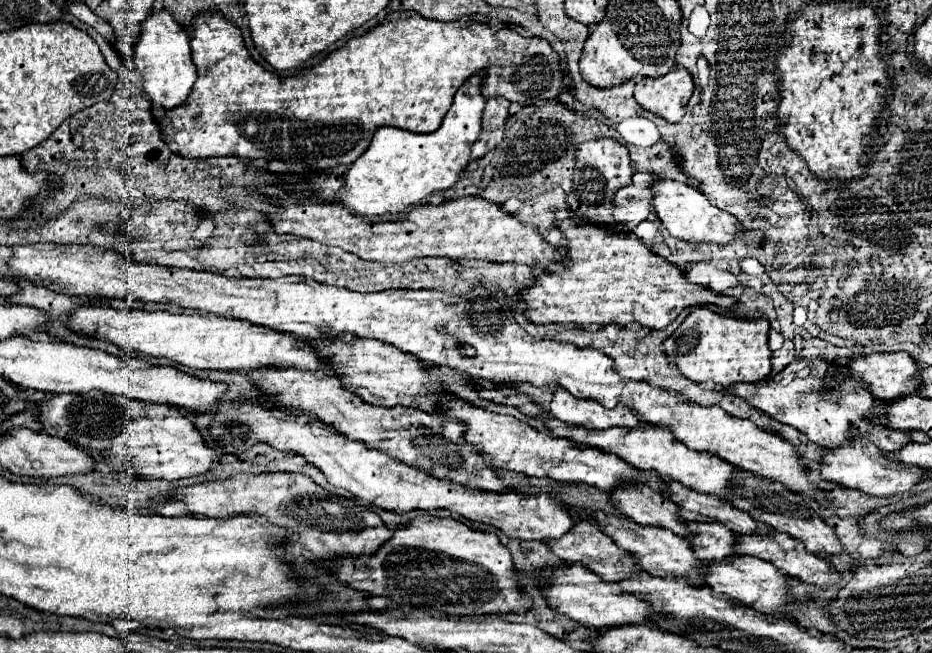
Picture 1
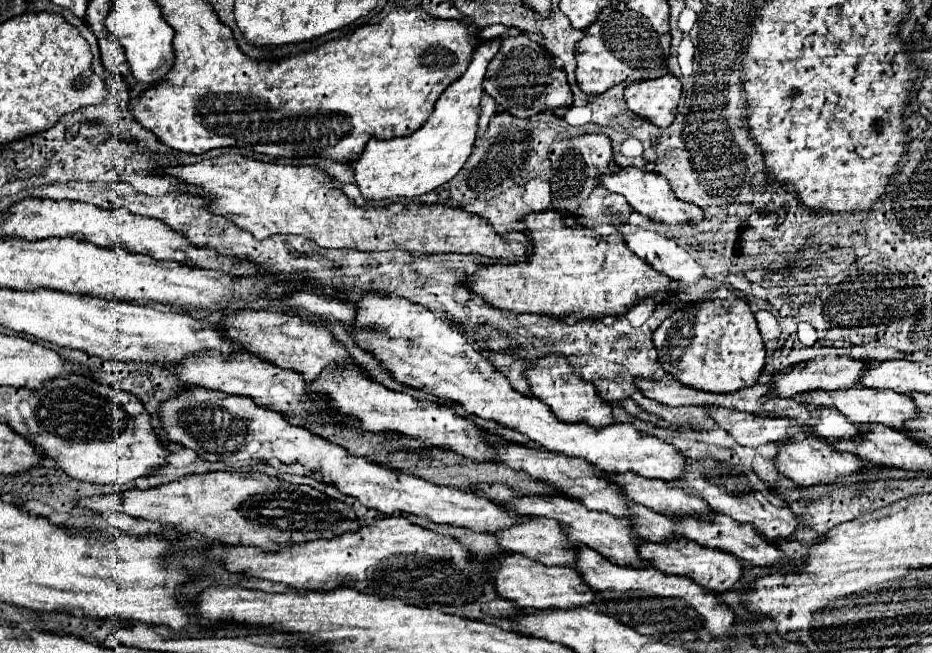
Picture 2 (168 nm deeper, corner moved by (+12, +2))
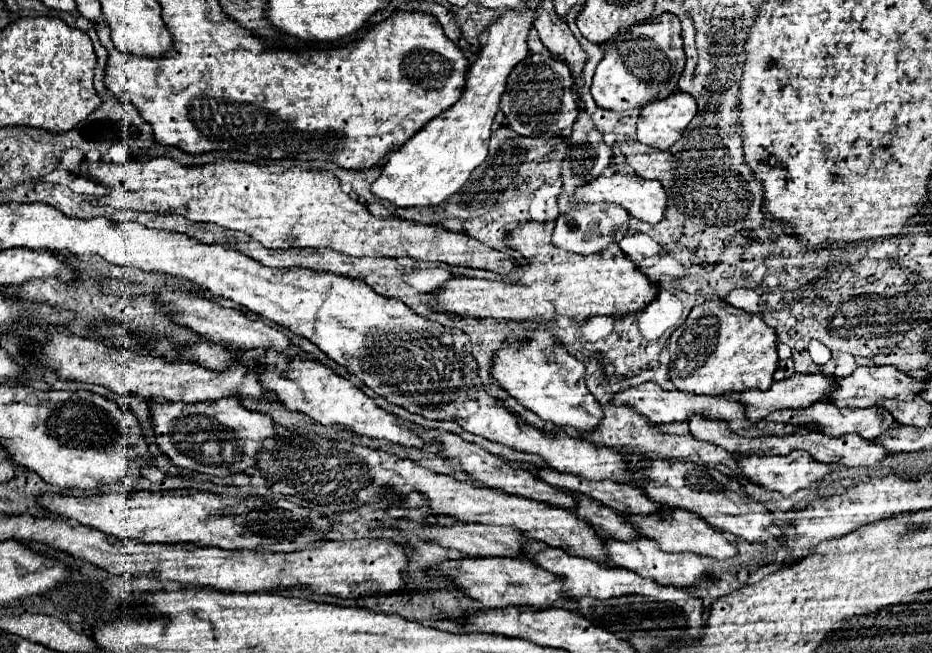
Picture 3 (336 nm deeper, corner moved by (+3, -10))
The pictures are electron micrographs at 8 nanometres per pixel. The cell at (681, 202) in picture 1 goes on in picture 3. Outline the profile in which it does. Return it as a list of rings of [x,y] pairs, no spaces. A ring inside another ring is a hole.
[[[611,175],[611,177],[597,177],[591,183],[587,183],[585,187],[579,187],[575,191],[575,201],[577,203],[599,203],[599,201],[609,201],[609,203],[617,203],[621,205],[629,215],[645,221],[645,223],[659,223],[663,219],[665,213],[665,205],[667,205],[667,195],[663,191],[663,185],[657,181],[649,181],[637,175]]]

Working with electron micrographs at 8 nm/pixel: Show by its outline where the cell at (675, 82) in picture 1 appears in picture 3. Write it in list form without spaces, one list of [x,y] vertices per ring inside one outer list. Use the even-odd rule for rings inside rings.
[[[683,91],[661,101],[653,101],[641,109],[637,137],[641,143],[665,151],[683,135],[697,111],[695,99]]]

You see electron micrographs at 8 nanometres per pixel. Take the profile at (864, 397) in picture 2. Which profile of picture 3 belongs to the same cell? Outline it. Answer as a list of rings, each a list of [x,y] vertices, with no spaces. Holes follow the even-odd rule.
[[[817,401],[807,409],[781,409],[771,413],[769,417],[765,417],[765,421],[771,423],[789,423],[789,425],[801,425],[807,429],[815,429],[821,431],[823,435],[829,437],[843,437],[849,433],[857,433],[863,439],[875,439],[877,435],[881,435],[883,431],[887,431],[889,427],[897,425],[895,419],[891,417],[889,411],[881,409],[881,407],[867,407],[867,409],[839,409],[837,405],[833,405],[831,401]]]

